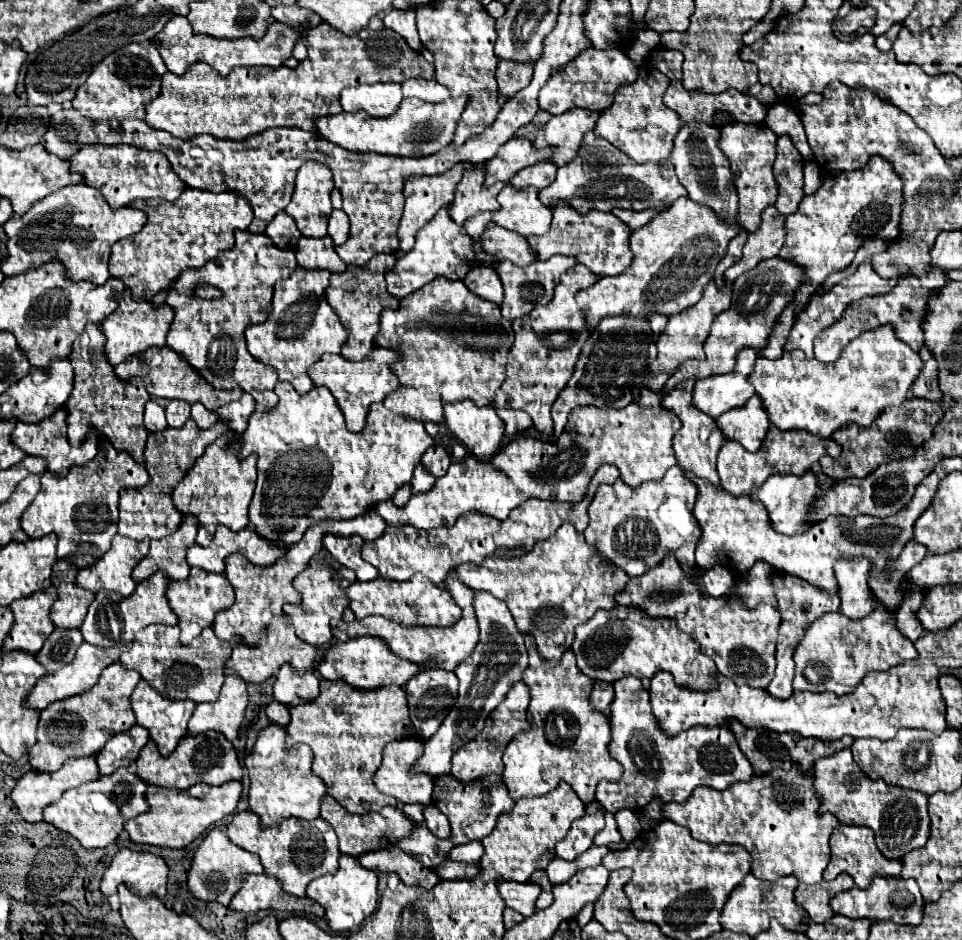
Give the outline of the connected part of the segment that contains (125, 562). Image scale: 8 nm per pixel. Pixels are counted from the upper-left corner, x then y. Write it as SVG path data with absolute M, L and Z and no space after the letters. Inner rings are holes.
M115 535L111 541L111 549L87 569L81 569L75 577L75 585L99 593L99 591L115 591L123 597L129 597L135 591L135 581L131 579L131 571L137 561L143 557L143 547L139 543Z

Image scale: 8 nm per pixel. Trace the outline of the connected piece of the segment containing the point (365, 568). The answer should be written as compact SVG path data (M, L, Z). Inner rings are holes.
M325 535L325 537L323 537L323 545L325 545L325 549L327 549L343 567L355 571L355 575L357 575L359 581L371 581L371 579L377 577L377 569L371 567L369 563L365 563L365 561L361 559L361 553L359 553L359 549L361 549L361 545L363 545L363 539L361 539L361 537L353 535L353 537L343 539L343 537L337 537L337 535Z

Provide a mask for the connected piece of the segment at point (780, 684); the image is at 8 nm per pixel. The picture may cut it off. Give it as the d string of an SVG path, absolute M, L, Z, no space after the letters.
M773 575L771 581L773 581L773 587L775 587L775 595L777 595L777 601L779 601L779 613L781 613L783 621L781 621L781 627L779 627L779 641L777 641L777 669L775 669L775 677L767 685L767 693L777 697L777 699L787 699L793 693L791 681L793 681L793 671L795 671L795 665L793 665L795 645L799 645L803 633L807 631L807 627L815 619L819 619L827 611L837 611L839 609L839 599L819 591L817 587L809 585L807 581L801 581L799 577L777 577L777 575Z

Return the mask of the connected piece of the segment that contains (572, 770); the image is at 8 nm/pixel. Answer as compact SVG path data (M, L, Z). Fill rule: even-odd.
M531 645L529 667L523 673L523 683L531 693L527 709L531 731L515 735L505 747L505 769L501 781L507 787L509 797L513 801L523 797L539 797L565 781L583 803L595 801L595 787L601 781L619 781L623 767L609 755L609 719L589 703L593 681L585 673L579 673L571 649L563 655L563 661L543 661L535 645ZM561 719L569 731L555 731Z

